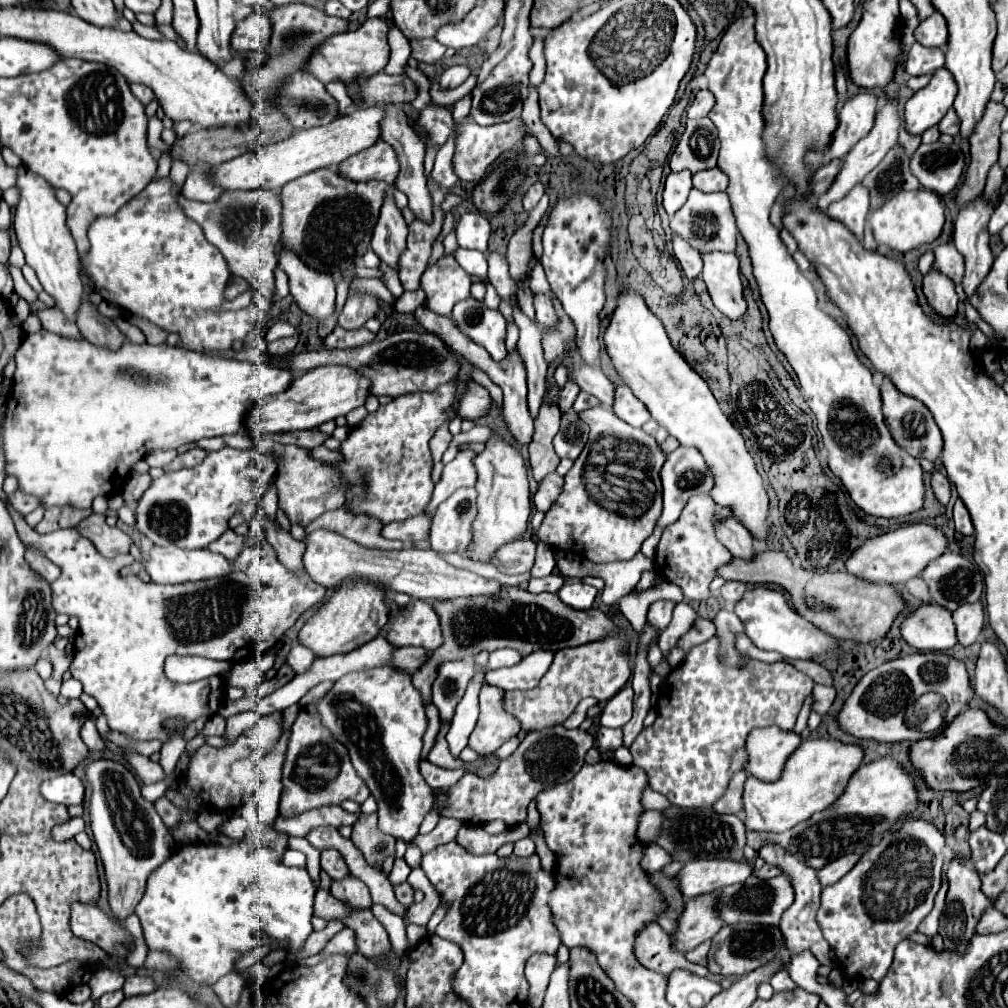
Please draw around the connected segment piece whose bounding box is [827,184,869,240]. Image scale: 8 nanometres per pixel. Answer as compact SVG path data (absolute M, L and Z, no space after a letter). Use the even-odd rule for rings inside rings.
M857 184L843 196L841 200L835 200L829 208L827 214L831 218L841 220L859 240L863 238L863 228L865 228L865 218L869 212L869 190L863 188L863 184Z

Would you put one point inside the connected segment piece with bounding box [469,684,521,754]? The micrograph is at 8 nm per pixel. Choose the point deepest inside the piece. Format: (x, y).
(495, 727)

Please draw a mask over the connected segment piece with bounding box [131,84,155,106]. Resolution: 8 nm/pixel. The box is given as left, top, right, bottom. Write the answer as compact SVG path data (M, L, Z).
M131 84L131 92L141 100L141 104L149 104L155 96L153 96L153 92L151 92L151 88L147 88L147 86L143 86L143 84Z

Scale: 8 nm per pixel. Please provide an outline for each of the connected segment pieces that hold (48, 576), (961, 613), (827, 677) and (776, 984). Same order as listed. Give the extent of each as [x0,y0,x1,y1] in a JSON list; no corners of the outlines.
[[25,550,59,584],[953,602,985,646],[787,660,831,686],[769,972,797,992]]

